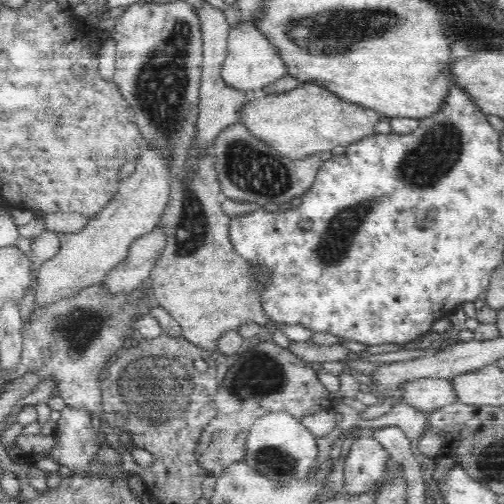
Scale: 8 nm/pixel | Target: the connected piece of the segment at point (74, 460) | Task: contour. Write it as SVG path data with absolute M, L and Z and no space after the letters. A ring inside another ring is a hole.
M64 407L56 420L53 435L56 446L46 450L46 453L59 465L68 466L71 470L101 471L91 462L100 448L97 433L91 430L92 417L93 414L86 409Z

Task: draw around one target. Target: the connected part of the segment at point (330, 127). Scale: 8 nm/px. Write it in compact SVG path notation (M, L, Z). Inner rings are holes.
M302 83L294 91L254 98L239 110L237 123L279 155L300 160L319 152L332 151L337 146L347 147L375 135L374 126L380 122L381 116L370 108L339 99L334 92L326 91L315 83Z

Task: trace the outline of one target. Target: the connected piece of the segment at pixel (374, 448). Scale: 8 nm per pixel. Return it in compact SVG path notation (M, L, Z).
M373 436L353 440L344 461L343 492L359 495L368 492L386 472L390 453Z

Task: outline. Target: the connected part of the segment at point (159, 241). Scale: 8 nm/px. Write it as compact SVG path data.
M150 230L148 234L136 238L128 248L128 256L118 266L114 266L104 278L110 292L132 292L144 280L148 280L150 271L157 264L166 243L167 236L160 230Z

